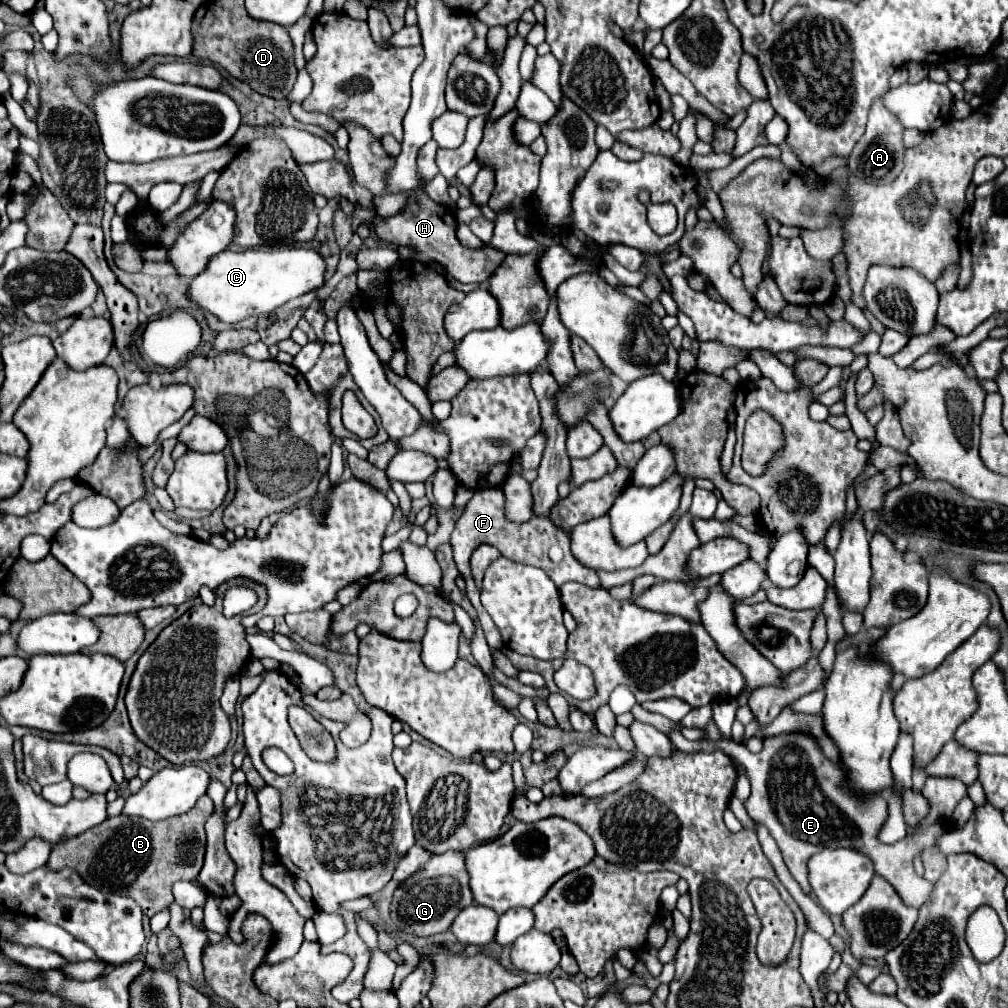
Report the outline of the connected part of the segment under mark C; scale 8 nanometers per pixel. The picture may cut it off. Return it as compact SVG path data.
M294 246L285 250L254 248L244 252L224 250L216 254L208 268L190 282L188 296L202 310L216 314L222 322L242 322L248 316L260 316L276 310L292 298L318 290L324 284L326 262L312 250Z

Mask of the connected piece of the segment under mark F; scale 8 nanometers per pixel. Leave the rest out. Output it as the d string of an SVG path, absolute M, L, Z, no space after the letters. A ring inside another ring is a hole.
M478 488L472 496L472 500L466 504L462 516L458 518L456 522L456 530L452 532L452 540L450 540L452 548L454 548L454 560L456 560L456 566L460 570L460 574L464 576L466 580L466 596L468 600L472 602L472 606L476 608L478 612L478 620L480 620L480 626L484 630L484 636L486 636L486 642L490 644L490 648L502 648L502 636L498 632L498 628L492 624L492 618L488 616L488 612L484 612L484 606L480 604L480 596L478 596L478 588L474 586L474 580L472 580L472 574L470 574L470 554L476 550L476 546L480 544L490 544L494 548L498 548L504 556L508 556L510 560L514 562L520 562L520 564L530 564L530 566L536 566L536 568L542 568L550 580L560 588L562 584L566 582L580 582L580 584L586 584L590 588L600 588L600 580L596 576L594 570L586 568L584 564L580 564L572 552L570 552L570 538L566 532L558 530L558 526L554 526L548 518L544 516L534 516L530 522L526 524L510 524L506 518L504 518L504 494L502 490L498 488ZM558 548L558 556L552 556L552 550Z

